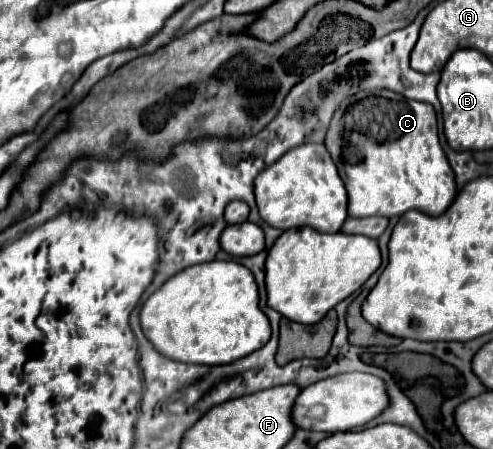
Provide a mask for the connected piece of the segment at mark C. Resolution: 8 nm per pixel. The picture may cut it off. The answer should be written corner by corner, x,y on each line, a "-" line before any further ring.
377,88
371,96
347,104
341,118
341,126
331,126
325,136
325,146
331,150
331,158
337,164
347,188
349,216
401,216
407,210
421,210
429,216
439,216
449,208
457,194
455,174
445,158
445,152
437,138
437,116
431,104
409,100
393,90

